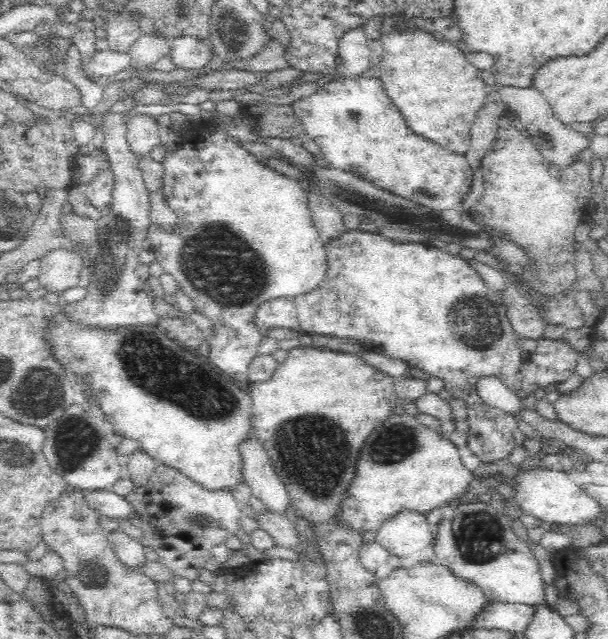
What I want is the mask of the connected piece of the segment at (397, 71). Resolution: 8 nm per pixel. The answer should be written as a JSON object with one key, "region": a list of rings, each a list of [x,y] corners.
{"region":[[[390,16],[382,22],[381,34],[378,39],[383,53],[377,61],[374,73],[378,76],[390,100],[398,106],[408,130],[418,136],[424,136],[442,148],[464,155],[471,149],[469,130],[478,111],[486,104],[486,95],[494,89],[488,87],[480,78],[479,70],[472,65],[460,49],[454,47],[452,42],[443,40],[438,35],[426,33],[406,18]]]}

